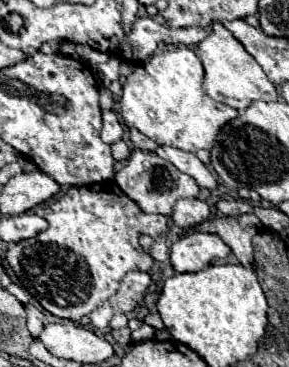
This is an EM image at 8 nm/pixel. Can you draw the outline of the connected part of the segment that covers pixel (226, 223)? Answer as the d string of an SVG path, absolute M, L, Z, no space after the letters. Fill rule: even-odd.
M245 213L239 217L219 217L219 219L209 219L199 223L193 229L187 229L185 233L215 233L219 235L233 251L233 255L239 259L239 263L247 269L255 267L253 261L253 247L251 247L251 239L253 235L259 231L261 221L255 213Z

